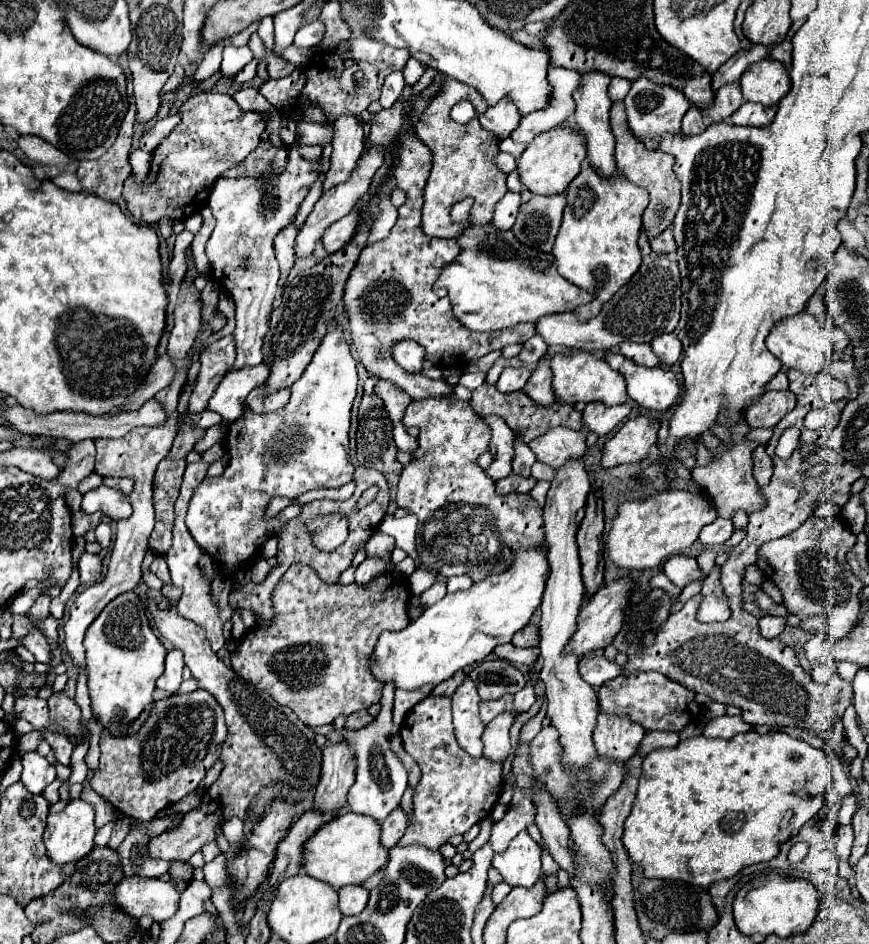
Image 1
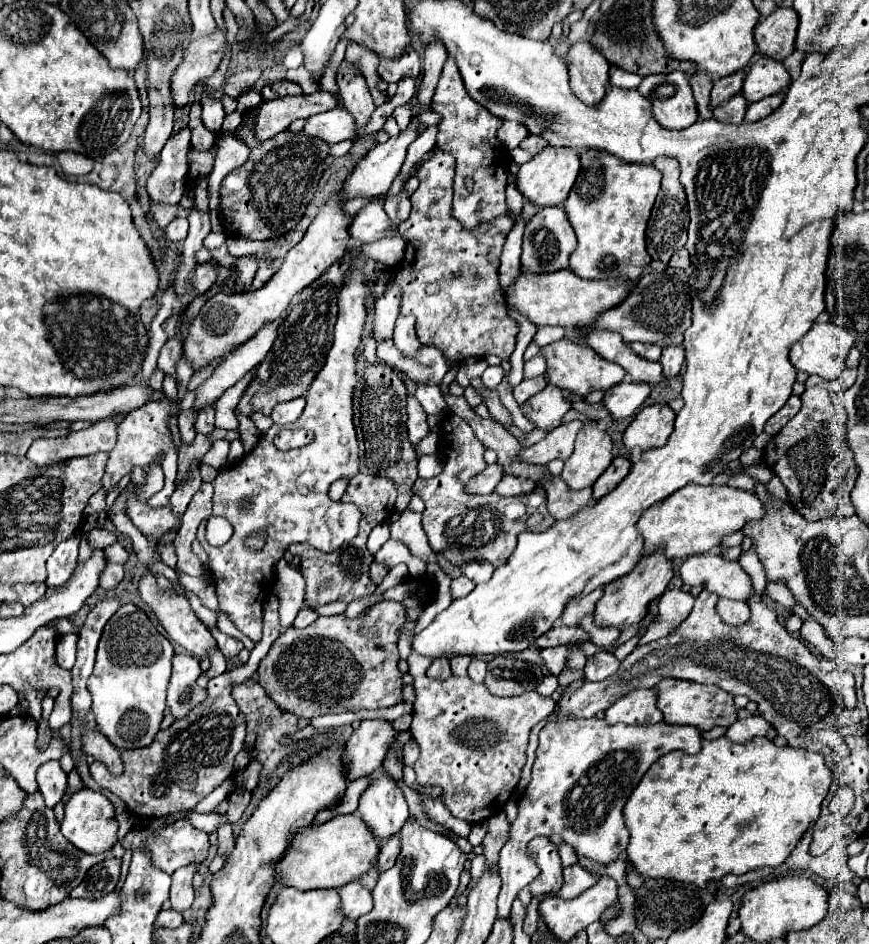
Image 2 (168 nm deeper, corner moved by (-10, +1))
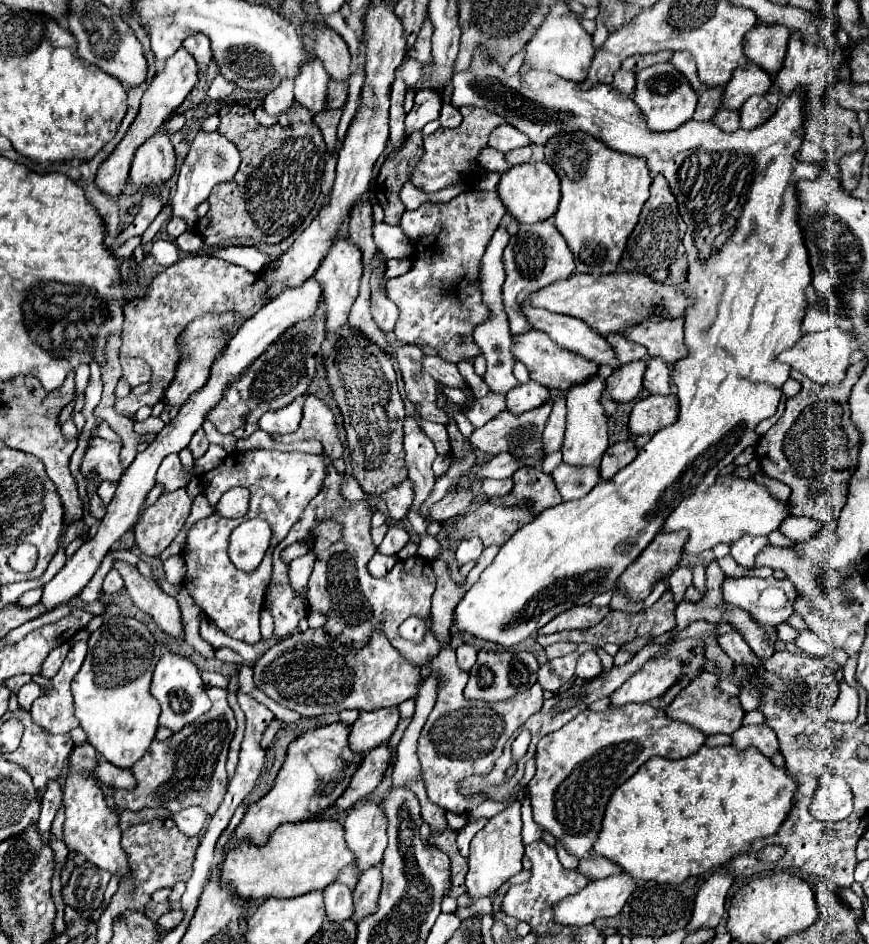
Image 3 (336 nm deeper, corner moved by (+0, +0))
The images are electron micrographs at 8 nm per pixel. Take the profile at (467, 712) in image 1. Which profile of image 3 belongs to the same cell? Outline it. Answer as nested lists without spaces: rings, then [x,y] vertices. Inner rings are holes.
[[[461,644],[457,650],[457,664],[461,666],[461,670],[469,672],[477,660],[477,650],[473,646],[467,646],[467,644]]]

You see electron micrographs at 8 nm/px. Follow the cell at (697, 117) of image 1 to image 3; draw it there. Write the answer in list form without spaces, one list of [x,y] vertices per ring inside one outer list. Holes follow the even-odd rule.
[[[675,52],[671,64],[689,80],[689,84],[691,84],[691,88],[693,88],[695,92],[703,92],[703,90],[705,90],[705,86],[703,86],[701,80],[697,78],[697,68],[695,68],[695,62],[693,62],[693,58],[689,56],[689,52]]]

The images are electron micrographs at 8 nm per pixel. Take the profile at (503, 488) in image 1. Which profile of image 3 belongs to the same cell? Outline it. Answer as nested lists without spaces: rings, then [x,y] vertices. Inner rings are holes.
[[[485,478],[483,480],[483,492],[487,494],[487,498],[499,498],[509,494],[513,488],[513,480],[505,478],[505,480],[493,480],[493,478]]]

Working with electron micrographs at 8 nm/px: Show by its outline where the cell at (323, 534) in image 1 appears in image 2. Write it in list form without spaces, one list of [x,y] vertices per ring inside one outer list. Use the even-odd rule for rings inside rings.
[[[349,269],[345,273],[343,279],[343,289],[337,295],[337,305],[339,305],[339,317],[335,323],[335,339],[333,339],[333,347],[327,355],[325,367],[319,371],[319,375],[315,377],[315,381],[311,383],[311,389],[307,391],[307,407],[303,411],[303,415],[299,417],[299,421],[295,423],[295,427],[303,427],[315,433],[315,441],[309,443],[307,447],[299,447],[299,449],[291,449],[291,451],[279,451],[274,445],[275,436],[284,429],[284,427],[273,424],[273,427],[261,437],[261,441],[257,443],[257,447],[245,455],[237,465],[223,469],[217,479],[213,481],[213,515],[223,515],[231,521],[231,525],[235,527],[233,537],[221,545],[221,547],[211,547],[205,539],[205,525],[207,521],[203,521],[203,525],[199,525],[197,531],[197,539],[203,545],[205,553],[209,555],[209,571],[213,575],[213,583],[215,583],[215,593],[219,599],[219,609],[221,613],[225,613],[233,625],[247,635],[251,641],[261,641],[261,619],[263,619],[263,603],[271,593],[273,587],[273,569],[275,565],[283,559],[283,551],[291,545],[291,543],[311,543],[315,549],[319,551],[333,551],[339,549],[343,545],[347,545],[355,535],[357,535],[357,525],[361,519],[361,513],[355,505],[347,505],[341,501],[331,501],[327,491],[329,485],[341,477],[355,477],[357,475],[357,465],[359,465],[359,453],[357,451],[357,437],[355,437],[355,429],[353,429],[353,387],[357,383],[357,375],[355,375],[355,351],[361,343],[361,329],[367,317],[367,307],[365,307],[365,297],[367,297],[367,283],[365,283],[365,275],[359,269]],[[243,499],[251,499],[251,507],[243,509],[241,501]],[[303,521],[313,523],[313,525],[303,525]],[[249,531],[267,531],[267,543],[263,547],[263,551],[251,551],[245,547],[245,533]]]

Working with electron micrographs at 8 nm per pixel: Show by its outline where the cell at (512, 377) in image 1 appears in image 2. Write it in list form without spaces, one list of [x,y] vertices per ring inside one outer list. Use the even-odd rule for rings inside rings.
[[[535,377],[535,379],[523,379],[515,389],[513,389],[513,397],[515,401],[521,405],[525,403],[529,397],[537,395],[539,391],[543,391],[547,387],[545,377]]]

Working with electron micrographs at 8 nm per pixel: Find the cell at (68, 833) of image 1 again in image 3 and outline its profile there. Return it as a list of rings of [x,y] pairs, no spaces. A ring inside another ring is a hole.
[[[85,742],[81,746],[75,746],[69,756],[69,776],[63,788],[63,802],[65,802],[65,824],[63,824],[63,842],[69,850],[85,856],[95,866],[109,870],[111,874],[125,876],[129,874],[129,866],[125,860],[125,852],[119,844],[121,840],[121,828],[119,828],[119,816],[115,810],[111,810],[103,798],[103,792],[93,776],[95,768],[95,748]],[[83,770],[89,770],[89,774],[83,774]]]

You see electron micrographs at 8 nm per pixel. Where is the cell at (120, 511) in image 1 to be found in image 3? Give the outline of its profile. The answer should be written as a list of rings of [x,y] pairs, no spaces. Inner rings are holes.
[[[185,488],[165,492],[153,506],[147,506],[141,520],[133,526],[135,542],[143,554],[157,556],[181,532],[191,510],[191,498]]]

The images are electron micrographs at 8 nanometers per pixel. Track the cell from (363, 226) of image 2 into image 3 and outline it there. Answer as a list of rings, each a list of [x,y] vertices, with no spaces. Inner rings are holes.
[[[373,222],[373,238],[377,248],[387,258],[409,258],[413,254],[413,244],[399,226],[387,222]]]

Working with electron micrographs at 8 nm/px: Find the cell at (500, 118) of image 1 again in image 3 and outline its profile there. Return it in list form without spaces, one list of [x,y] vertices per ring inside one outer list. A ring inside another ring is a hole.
[[[511,124],[497,126],[489,136],[489,146],[495,150],[501,150],[501,152],[509,152],[509,150],[515,150],[515,148],[521,148],[527,144],[529,144],[529,138]]]

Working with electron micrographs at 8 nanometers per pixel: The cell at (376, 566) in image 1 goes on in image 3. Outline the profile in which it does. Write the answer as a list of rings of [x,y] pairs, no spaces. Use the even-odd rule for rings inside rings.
[[[389,526],[389,530],[387,530],[387,534],[385,534],[385,538],[383,538],[383,542],[379,544],[379,548],[377,548],[377,552],[379,554],[385,554],[385,556],[393,556],[393,554],[399,554],[399,550],[405,546],[409,542],[409,534],[407,534],[407,530],[403,528],[403,526]]]

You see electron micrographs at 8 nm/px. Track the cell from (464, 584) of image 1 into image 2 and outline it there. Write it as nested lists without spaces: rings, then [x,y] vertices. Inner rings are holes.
[[[471,561],[471,563],[465,563],[465,565],[461,567],[461,571],[463,571],[463,575],[469,577],[471,581],[483,583],[483,581],[491,579],[495,567],[493,567],[491,563],[487,563],[487,561]]]

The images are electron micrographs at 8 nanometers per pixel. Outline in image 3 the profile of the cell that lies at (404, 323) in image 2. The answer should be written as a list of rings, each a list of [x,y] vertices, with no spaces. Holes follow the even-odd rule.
[[[377,252],[375,258],[373,258],[373,268],[375,270],[373,270],[373,276],[371,276],[371,314],[373,314],[375,322],[377,322],[377,326],[383,332],[389,334],[389,332],[395,330],[399,310],[397,310],[397,306],[389,298],[385,298],[379,292],[379,286],[381,286],[379,278],[381,278],[381,270],[383,270],[381,262],[379,262],[379,256],[381,256],[381,252]]]

